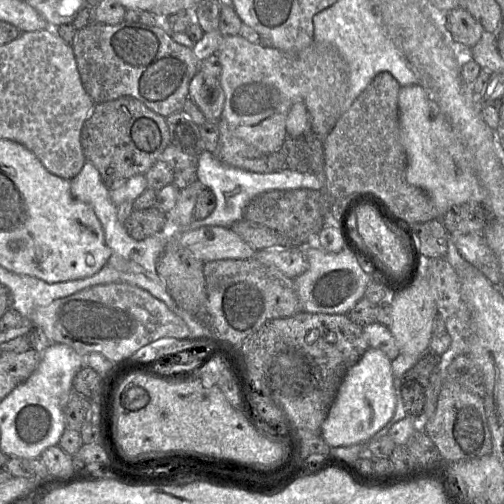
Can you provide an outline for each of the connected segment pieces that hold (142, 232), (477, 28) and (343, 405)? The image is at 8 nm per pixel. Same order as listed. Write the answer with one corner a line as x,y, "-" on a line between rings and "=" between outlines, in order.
158,207
133,210
123,223
129,235
136,240
143,240
159,233
166,223
166,214
=
462,6
447,12
444,16
453,40
463,48
471,48
476,45
485,31
481,24
=
369,348
344,376
323,421
320,434
330,447
367,443
392,419
396,408
391,360
380,350

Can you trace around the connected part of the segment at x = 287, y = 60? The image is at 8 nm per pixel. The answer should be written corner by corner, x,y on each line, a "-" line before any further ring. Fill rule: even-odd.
235,36
223,37
217,52
221,74
219,77
225,102
222,116
230,130
247,144
262,154
271,154
280,149
284,143
286,118
290,107
295,102
303,102
311,116
311,131
320,137
326,137
335,126
340,107
348,90
349,68
338,49
328,42
314,41
311,45
296,53
283,52
260,42
251,43
245,38

